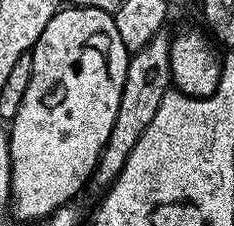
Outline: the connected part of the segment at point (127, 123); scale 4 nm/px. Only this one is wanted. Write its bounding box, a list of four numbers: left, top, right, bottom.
[90,34,172,190]

